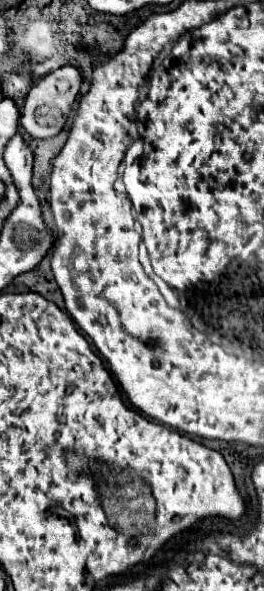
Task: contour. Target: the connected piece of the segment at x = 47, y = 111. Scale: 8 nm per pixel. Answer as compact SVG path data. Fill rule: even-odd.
M64 65L64 67L48 73L46 77L42 77L30 89L30 93L26 97L26 103L24 103L24 109L22 109L20 125L24 129L24 135L36 137L36 139L56 137L68 121L72 105L74 105L74 101L80 93L80 87L82 87L82 75L74 65Z

